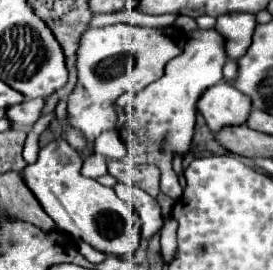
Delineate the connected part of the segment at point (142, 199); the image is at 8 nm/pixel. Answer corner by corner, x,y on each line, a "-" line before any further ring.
115,178
117,183
114,187
119,198
123,198
127,204
131,204
131,208
139,214
141,218
141,234
143,238
153,236
157,230
161,230
163,226
163,218
161,218
161,208
157,204
155,198
151,198
145,190
137,188
137,186
129,186
123,184

